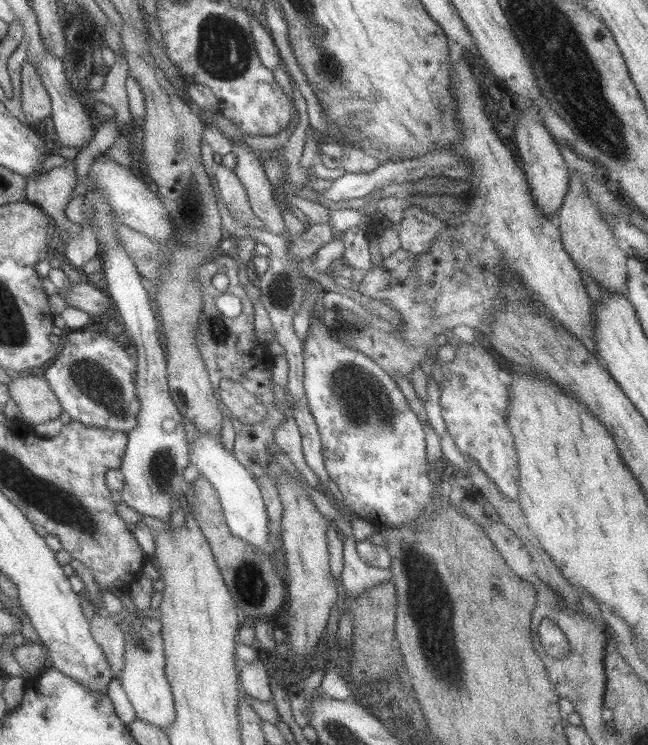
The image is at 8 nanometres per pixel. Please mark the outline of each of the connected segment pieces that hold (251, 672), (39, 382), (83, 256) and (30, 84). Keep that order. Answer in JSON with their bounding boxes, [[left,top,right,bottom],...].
[[241,657,273,702],[9,374,63,426],[65,225,100,269],[21,59,52,123]]

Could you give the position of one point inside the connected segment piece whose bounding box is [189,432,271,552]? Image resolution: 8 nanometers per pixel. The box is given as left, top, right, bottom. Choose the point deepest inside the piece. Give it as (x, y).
(245, 512)

